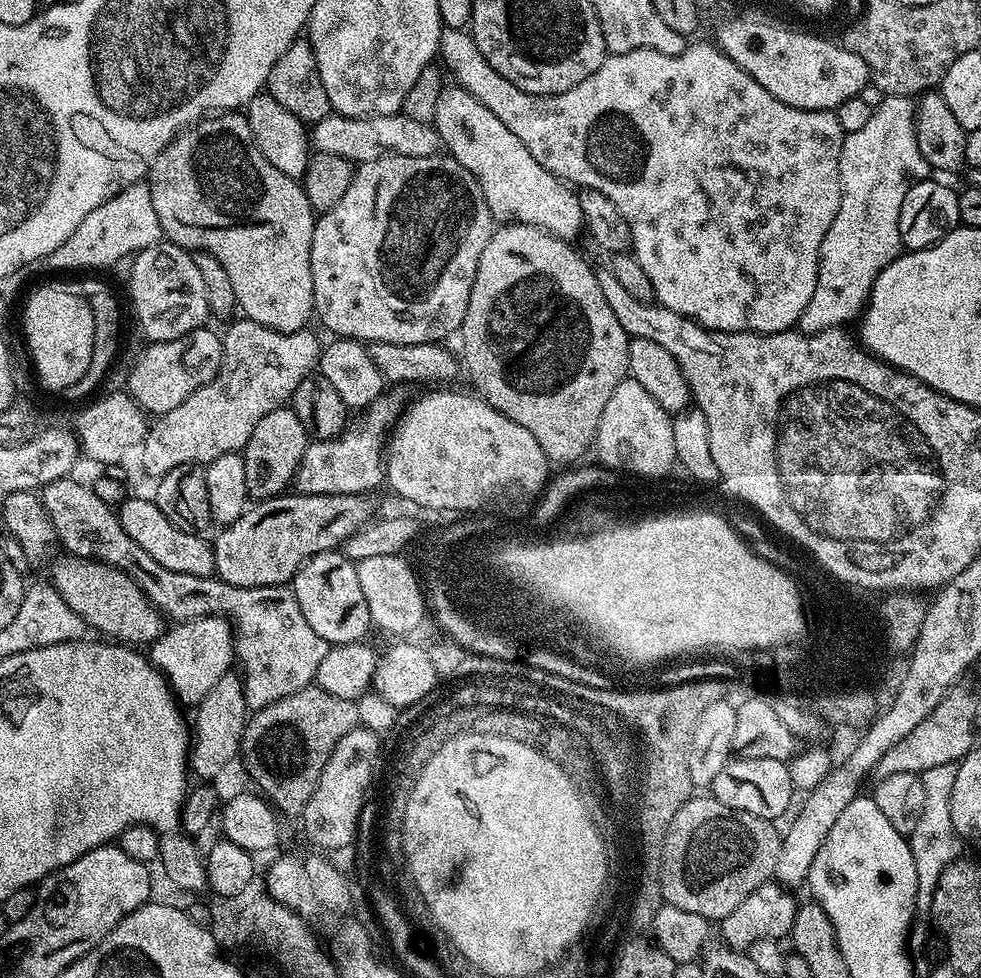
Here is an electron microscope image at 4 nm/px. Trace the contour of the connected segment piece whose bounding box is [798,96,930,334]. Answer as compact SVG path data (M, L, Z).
M884 96L881 101L881 104L877 103L873 107L872 117L870 122L866 122L865 128L847 133L842 142L842 202L838 206L838 214L834 214L834 222L826 232L826 238L822 240L818 282L810 302L806 302L806 310L802 310L800 315L799 331L811 334L838 328L847 325L847 320L855 321L863 313L878 274L882 274L885 266L901 255L898 213L902 210L902 201L906 199L910 186L919 180L929 179L928 163L926 158L922 158L922 150L918 150L916 104L913 97Z

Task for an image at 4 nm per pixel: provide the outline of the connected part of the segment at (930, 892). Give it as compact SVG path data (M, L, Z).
M947 764L946 766L938 766L934 770L926 770L922 773L922 779L924 782L924 789L926 790L926 806L922 809L922 818L918 822L918 826L914 826L914 830L912 831L912 835L907 837L908 845L910 846L910 850L914 854L914 874L918 874L918 890L916 891L916 914L914 917L914 923L910 929L910 944L913 949L920 948L924 944L924 939L928 936L928 924L930 928L930 921L932 920L932 899L934 898L934 892L936 887L938 886L938 880L942 878L942 872L946 870L948 866L955 862L955 860L961 859L962 852L960 852L960 847L962 847L962 841L954 830L954 818L950 816L950 798L952 797L952 791L954 790L954 778L956 777L956 764Z

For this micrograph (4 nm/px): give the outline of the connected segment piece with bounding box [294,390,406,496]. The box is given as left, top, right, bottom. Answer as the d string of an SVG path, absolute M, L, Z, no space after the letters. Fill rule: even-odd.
M388 390L379 396L370 407L363 409L356 421L354 419L347 425L340 435L331 440L313 439L302 454L302 462L296 471L294 488L300 494L350 494L351 496L364 496L375 490L379 484L386 480L384 471L384 458L390 429L399 421L405 407L406 400L399 396L399 391Z

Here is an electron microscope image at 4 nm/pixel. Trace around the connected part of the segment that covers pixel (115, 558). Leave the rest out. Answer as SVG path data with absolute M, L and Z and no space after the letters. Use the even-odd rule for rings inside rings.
M73 478L55 480L45 484L42 489L42 499L46 514L50 514L50 522L54 522L54 530L59 547L64 547L65 553L81 556L83 560L99 560L111 568L122 570L150 598L150 602L165 617L172 622L196 620L199 616L226 616L232 622L234 629L234 656L238 661L239 675L244 681L244 697L249 709L265 708L298 690L309 687L318 674L318 666L322 658L326 658L329 644L310 627L310 622L302 618L302 610L294 598L291 587L277 586L275 588L239 588L230 586L225 580L215 575L195 576L194 574L178 574L174 570L166 570L166 566L158 566L126 530L122 530L119 515L113 505L102 502L98 494L92 492L87 483L79 484Z

